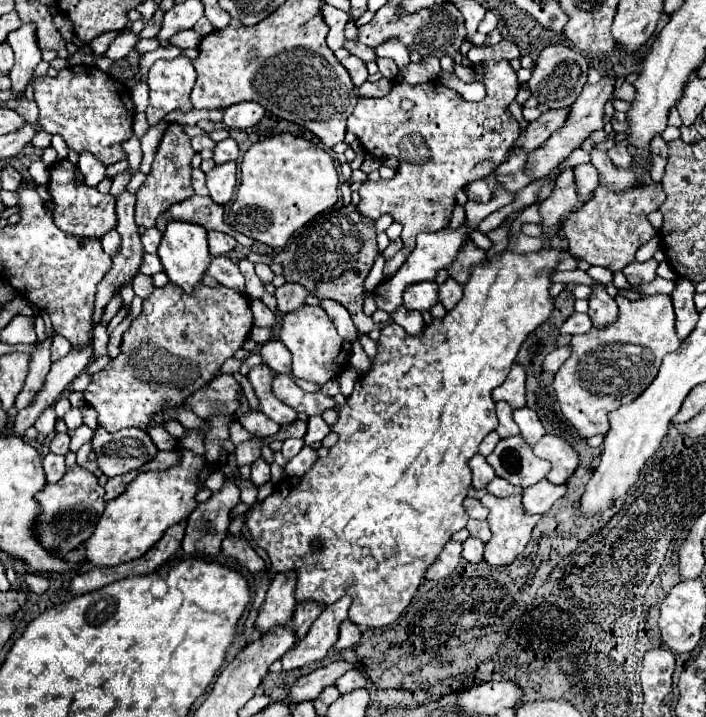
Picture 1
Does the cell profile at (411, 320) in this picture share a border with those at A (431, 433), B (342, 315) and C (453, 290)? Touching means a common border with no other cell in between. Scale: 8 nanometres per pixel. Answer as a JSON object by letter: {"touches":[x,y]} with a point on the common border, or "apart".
{"A":{"touches":[405,329]},"B":"apart","C":"apart"}

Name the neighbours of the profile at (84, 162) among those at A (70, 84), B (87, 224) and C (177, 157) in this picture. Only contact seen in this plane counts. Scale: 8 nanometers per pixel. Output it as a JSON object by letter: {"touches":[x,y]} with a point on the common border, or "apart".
{"A":{"touches":[94,156]},"B":{"touches":[89,186]},"C":"apart"}

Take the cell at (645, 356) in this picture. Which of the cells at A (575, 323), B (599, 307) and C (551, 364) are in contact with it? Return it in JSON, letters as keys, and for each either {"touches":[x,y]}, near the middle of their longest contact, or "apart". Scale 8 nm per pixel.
{"A":{"touches":[582,332]},"B":{"touches":[616,316]},"C":{"touches":[565,359]}}

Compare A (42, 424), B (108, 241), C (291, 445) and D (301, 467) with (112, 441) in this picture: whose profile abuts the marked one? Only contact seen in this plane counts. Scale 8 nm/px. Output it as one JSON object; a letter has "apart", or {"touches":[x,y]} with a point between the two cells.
{"A":"apart","B":"apart","C":"apart","D":"apart"}

